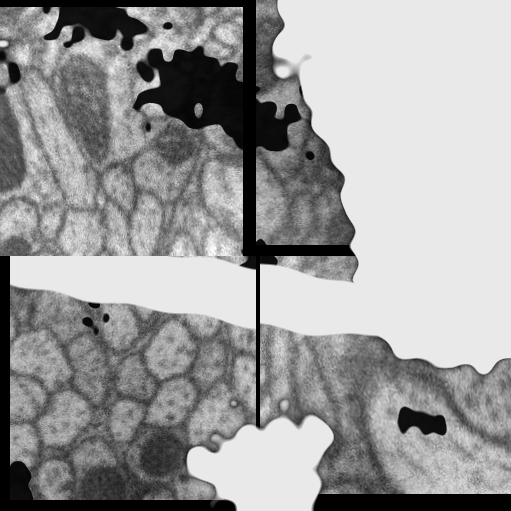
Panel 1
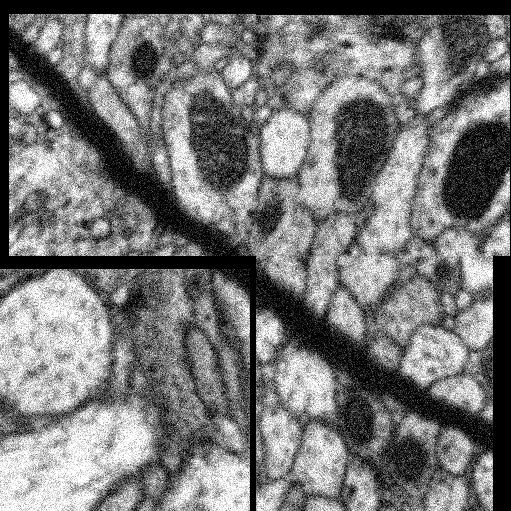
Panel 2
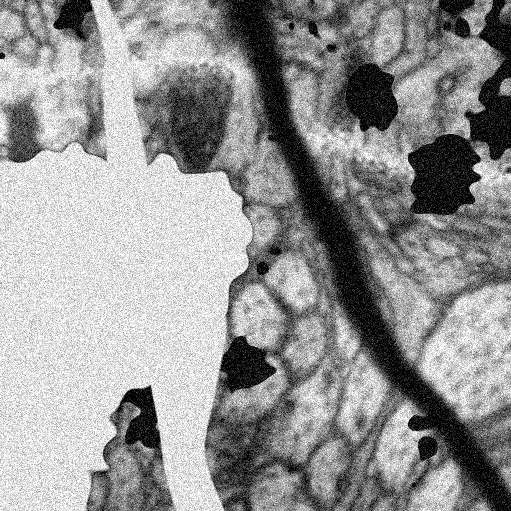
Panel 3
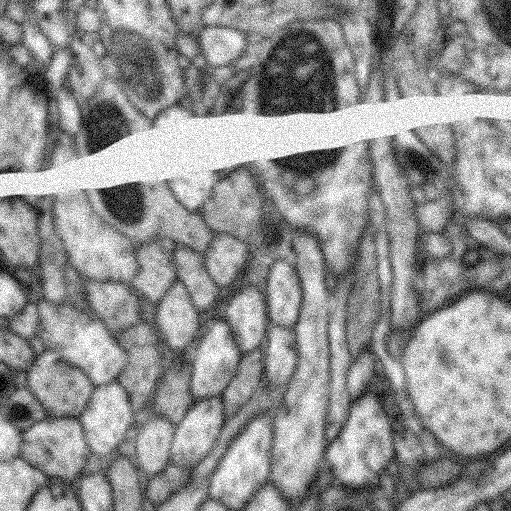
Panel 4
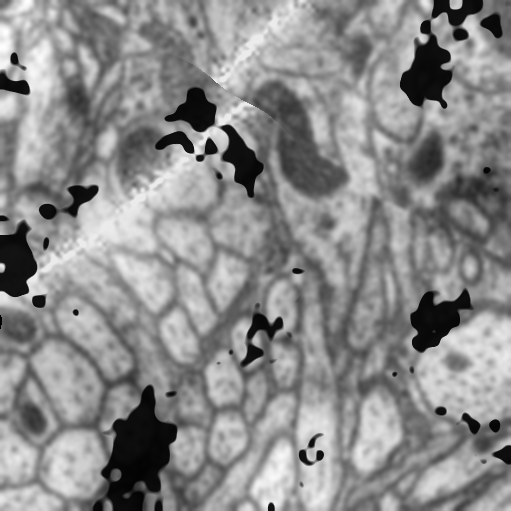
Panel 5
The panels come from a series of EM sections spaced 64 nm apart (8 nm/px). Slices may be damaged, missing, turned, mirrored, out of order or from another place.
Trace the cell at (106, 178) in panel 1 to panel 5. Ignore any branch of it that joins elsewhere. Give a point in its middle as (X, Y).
(189, 239)

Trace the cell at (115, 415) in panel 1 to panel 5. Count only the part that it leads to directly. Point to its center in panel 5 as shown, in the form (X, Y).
(189, 445)

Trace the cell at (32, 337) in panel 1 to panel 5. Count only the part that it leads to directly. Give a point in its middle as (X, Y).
(84, 325)

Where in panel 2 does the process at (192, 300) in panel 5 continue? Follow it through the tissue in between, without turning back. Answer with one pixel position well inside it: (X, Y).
(322, 275)

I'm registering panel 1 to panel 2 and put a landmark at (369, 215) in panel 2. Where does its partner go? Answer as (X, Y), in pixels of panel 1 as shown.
(91, 177)

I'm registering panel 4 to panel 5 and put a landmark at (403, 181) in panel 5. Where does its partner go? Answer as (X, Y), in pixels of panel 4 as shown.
(444, 205)

